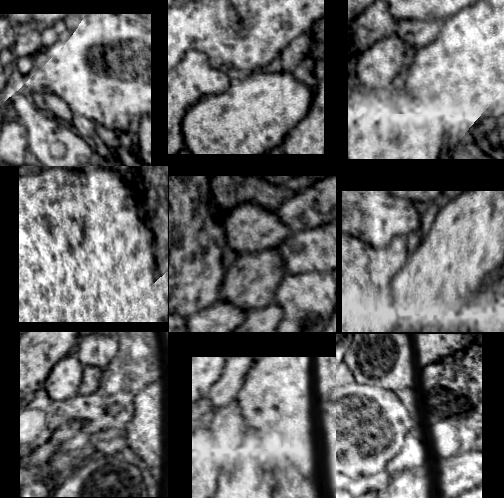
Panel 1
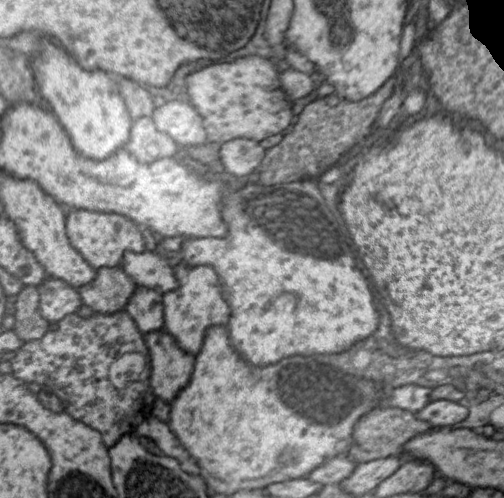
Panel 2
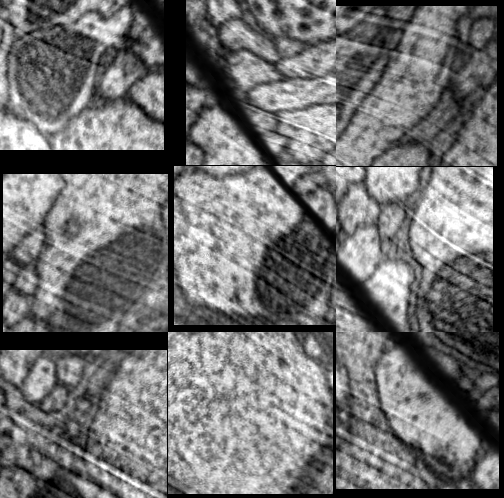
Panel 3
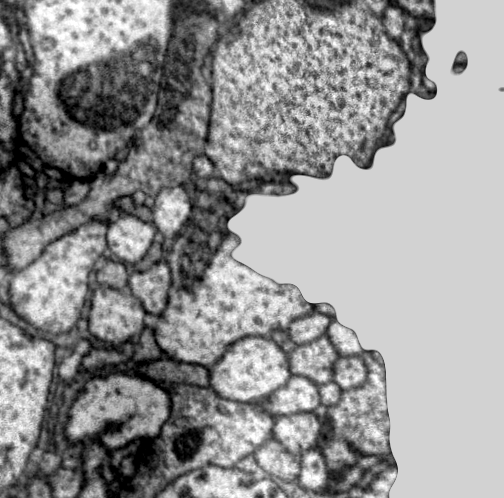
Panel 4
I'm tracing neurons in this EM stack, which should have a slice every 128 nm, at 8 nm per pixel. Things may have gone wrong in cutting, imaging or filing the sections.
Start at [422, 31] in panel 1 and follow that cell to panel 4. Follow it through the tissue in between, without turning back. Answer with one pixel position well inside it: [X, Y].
[113, 274]

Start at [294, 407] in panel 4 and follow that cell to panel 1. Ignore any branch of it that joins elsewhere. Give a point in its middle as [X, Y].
[245, 19]

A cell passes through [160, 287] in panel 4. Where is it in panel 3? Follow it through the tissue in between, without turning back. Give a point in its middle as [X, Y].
[357, 208]

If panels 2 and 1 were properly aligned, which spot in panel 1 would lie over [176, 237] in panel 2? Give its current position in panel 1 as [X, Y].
[429, 224]

